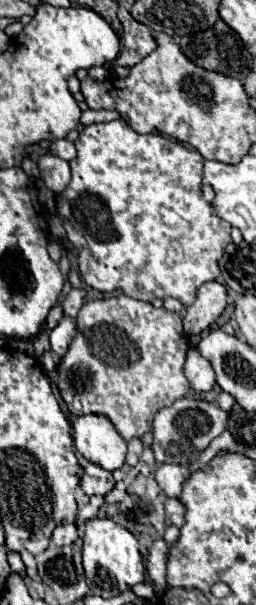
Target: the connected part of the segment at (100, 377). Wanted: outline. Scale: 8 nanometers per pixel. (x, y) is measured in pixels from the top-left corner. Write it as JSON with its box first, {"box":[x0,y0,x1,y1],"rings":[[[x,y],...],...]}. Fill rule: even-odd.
{"box":[55,296,191,442],"rings":[[[127,296],[89,300],[79,310],[77,334],[69,344],[67,354],[57,364],[55,384],[69,408],[69,414],[107,416],[125,442],[131,438],[141,438],[151,430],[153,416],[161,408],[171,406],[179,398],[185,398],[191,390],[189,380],[183,374],[183,364],[189,350],[185,338],[187,336],[181,326],[181,316],[167,312],[165,308],[153,308],[149,302],[139,302]]]}

